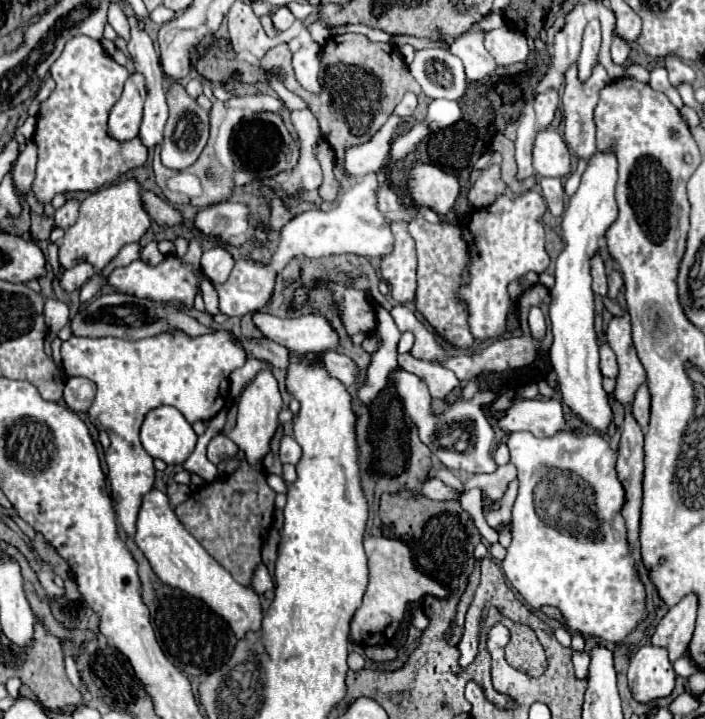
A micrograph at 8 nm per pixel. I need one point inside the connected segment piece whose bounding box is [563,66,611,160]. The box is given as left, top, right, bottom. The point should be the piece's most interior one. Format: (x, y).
(579, 101)

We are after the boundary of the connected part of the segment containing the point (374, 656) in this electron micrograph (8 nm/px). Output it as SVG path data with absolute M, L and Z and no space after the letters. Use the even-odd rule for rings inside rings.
M365 646L363 652L365 652L367 658L371 658L375 662L389 662L397 656L393 646Z

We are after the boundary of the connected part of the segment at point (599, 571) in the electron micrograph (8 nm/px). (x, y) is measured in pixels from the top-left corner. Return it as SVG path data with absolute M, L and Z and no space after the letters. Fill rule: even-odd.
M513 432L507 440L507 446L509 446L509 452L511 452L511 462L519 470L519 482L521 482L519 484L519 494L517 494L517 500L515 500L515 506L513 506L513 518L511 518L513 538L511 538L511 546L507 548L507 556L503 560L503 572L509 578L511 586L535 610L539 610L541 606L557 608L563 614L569 630L575 630L575 632L581 632L583 636L593 636L593 638L599 638L599 640L605 640L605 642L611 642L611 644L617 644L617 642L625 640L625 636L629 636L649 616L649 610L645 606L645 586L639 580L635 560L633 560L633 554L631 554L631 548L629 548L629 542L627 542L625 520L621 516L621 508L625 504L625 488L619 482L617 472L615 472L617 450L613 450L609 446L607 438L603 438L599 434L577 436L577 434L571 434L571 432L561 432L561 434L555 434L553 438L535 438L529 432Z

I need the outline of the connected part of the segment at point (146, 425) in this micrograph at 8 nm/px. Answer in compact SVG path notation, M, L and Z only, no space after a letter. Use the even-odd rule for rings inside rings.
M161 406L147 414L141 426L141 444L151 458L177 466L195 450L197 434L179 410Z

